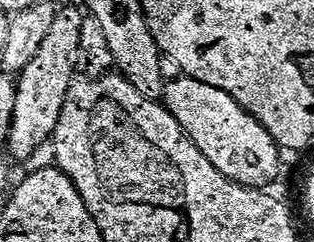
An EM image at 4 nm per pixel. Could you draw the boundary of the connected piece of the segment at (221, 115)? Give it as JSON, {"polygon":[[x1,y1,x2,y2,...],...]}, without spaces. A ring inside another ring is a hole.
{"polygon":[[178,75,178,80,170,79,165,85,163,103,174,118,181,123,181,129,193,144,204,154,213,166,228,179,233,179,243,187,268,189,281,176,282,149,273,141,273,135,252,116,240,102,222,88,211,82,194,80,192,76]]}

